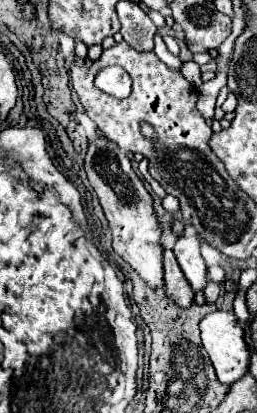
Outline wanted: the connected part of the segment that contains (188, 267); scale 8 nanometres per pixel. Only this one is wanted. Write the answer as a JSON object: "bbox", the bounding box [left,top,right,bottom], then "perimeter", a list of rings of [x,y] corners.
{"bbox":[173,237,207,291],"perimeter":[[[179,237],[173,251],[193,291],[203,291],[207,285],[207,267],[199,253],[199,237]]]}

